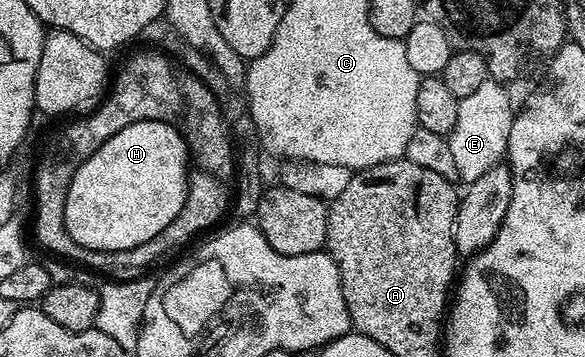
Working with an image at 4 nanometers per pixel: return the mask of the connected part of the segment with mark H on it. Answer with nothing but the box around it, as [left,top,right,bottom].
[64,119,190,250]

